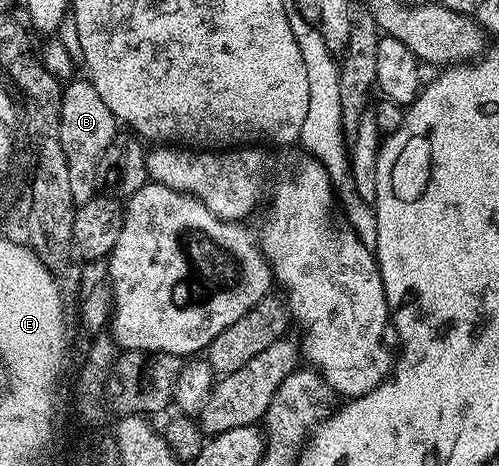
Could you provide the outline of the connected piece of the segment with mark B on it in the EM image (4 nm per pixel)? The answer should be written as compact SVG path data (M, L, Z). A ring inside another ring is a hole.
M91 80L69 81L63 87L60 104L60 138L58 147L64 153L66 173L70 176L70 194L77 203L89 202L97 193L98 179L96 169L110 143L118 137L118 123L115 116L106 108L106 100L98 96ZM69 85L69 86L68 86Z

